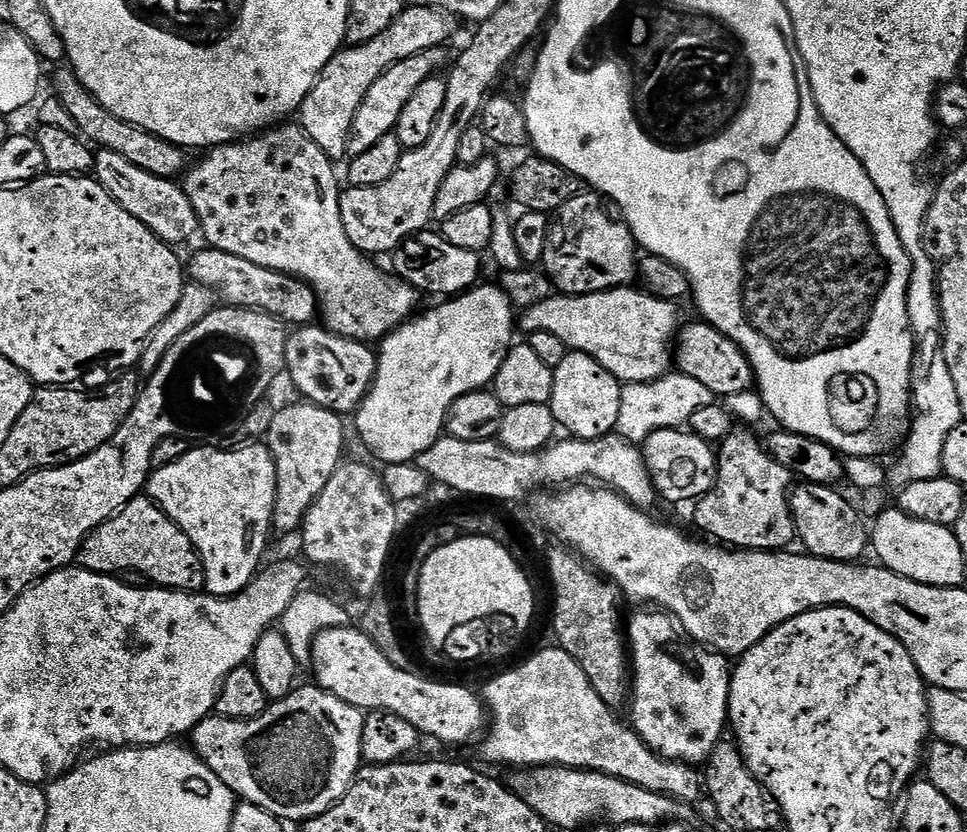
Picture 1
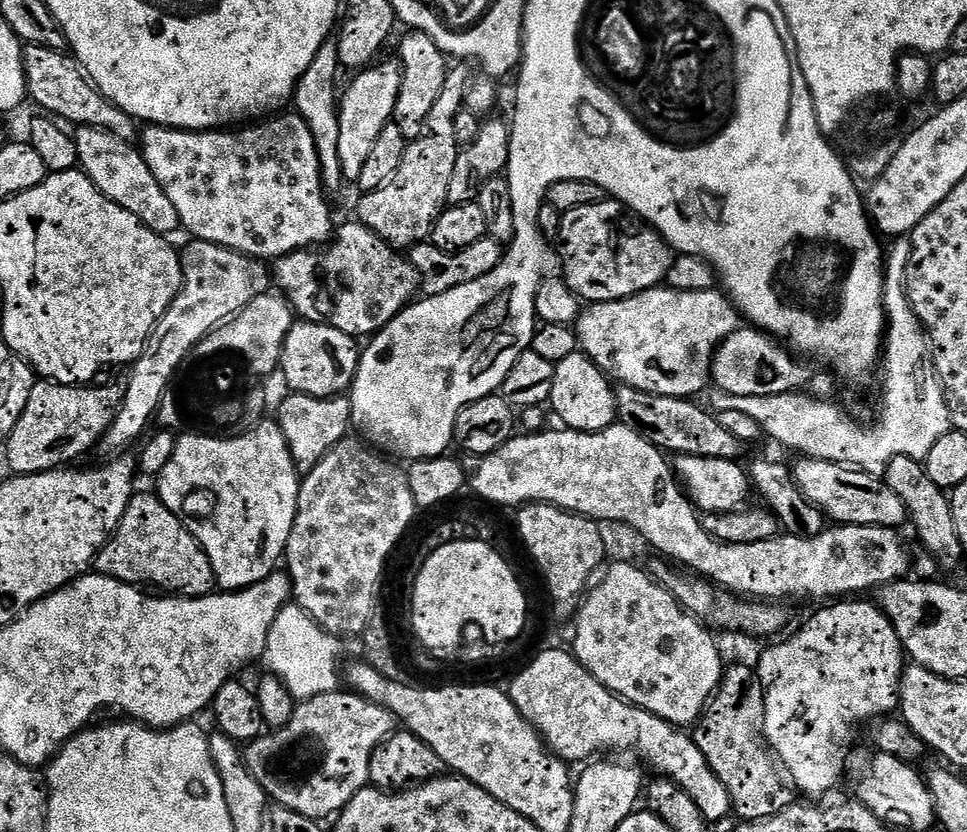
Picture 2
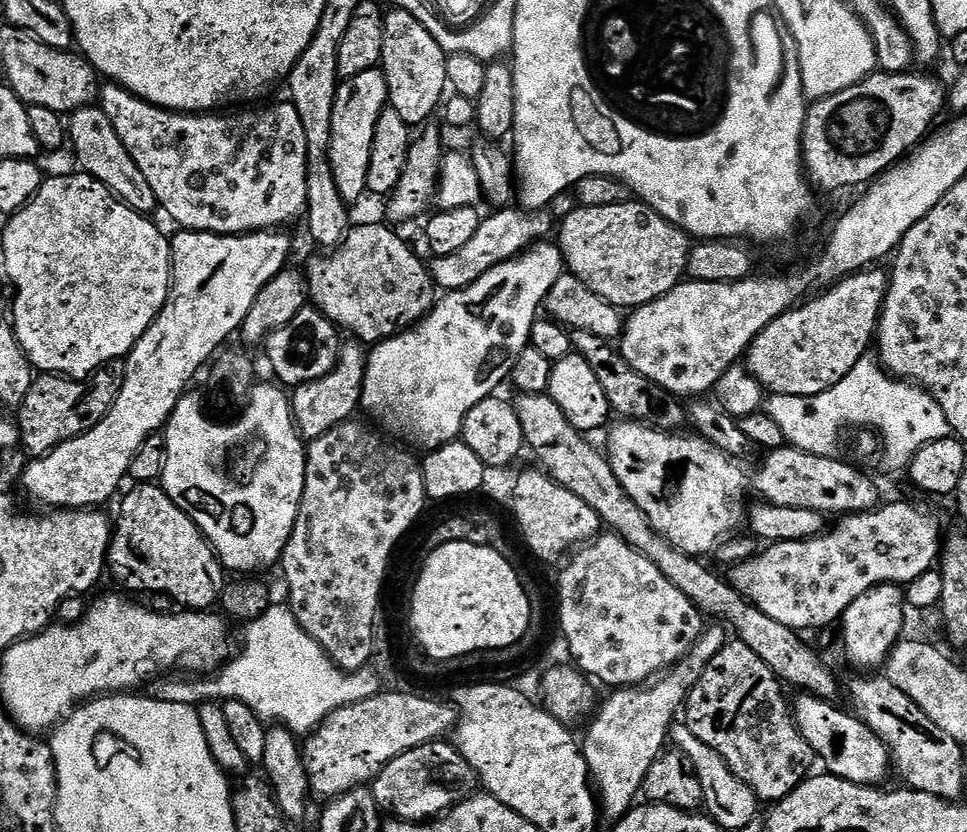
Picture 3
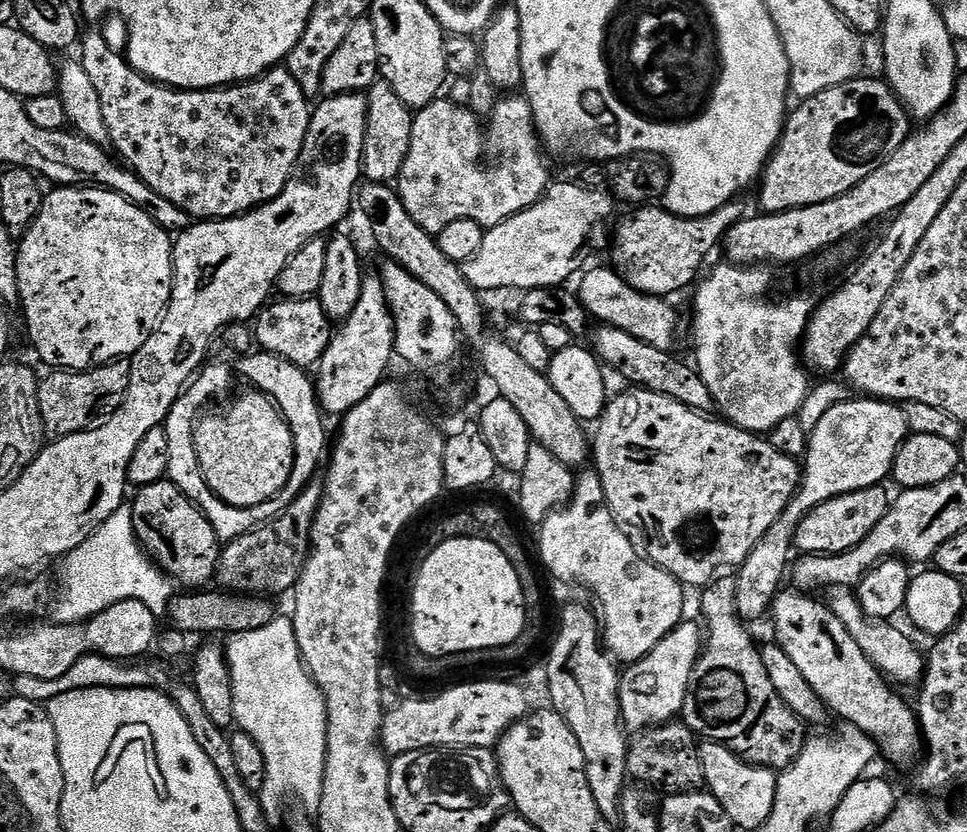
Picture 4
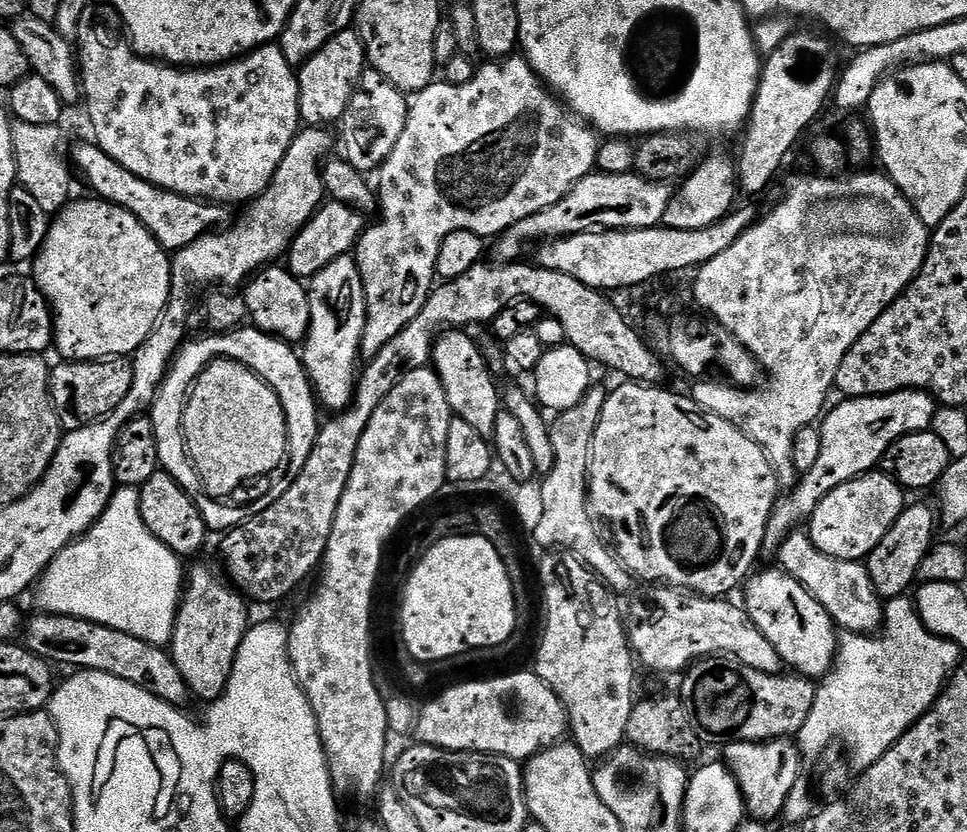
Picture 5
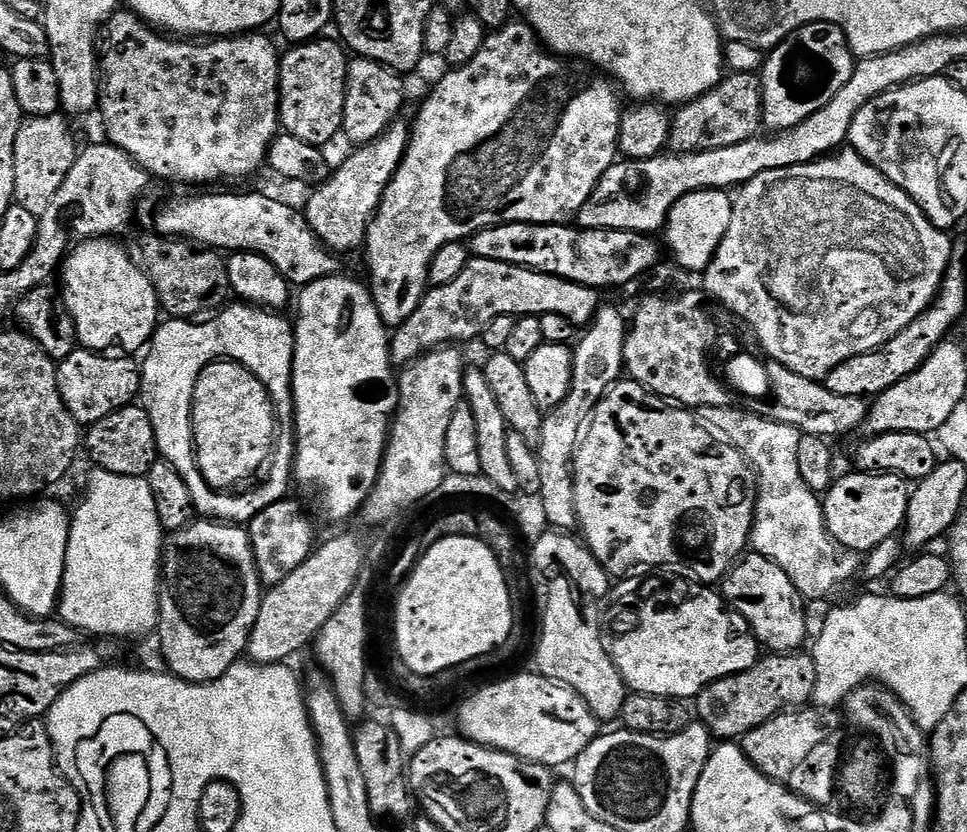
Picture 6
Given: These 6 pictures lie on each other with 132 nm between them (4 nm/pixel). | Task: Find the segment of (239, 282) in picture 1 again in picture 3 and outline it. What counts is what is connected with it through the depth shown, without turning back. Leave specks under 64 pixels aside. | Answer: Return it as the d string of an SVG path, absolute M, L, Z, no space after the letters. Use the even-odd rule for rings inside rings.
M387 223L359 224L348 229L348 236L339 248L327 254L316 254L320 256L309 262L308 268L306 267L306 279L311 303L333 324L341 329L349 328L357 336L353 336L357 341L372 346L423 320L432 311L432 305L438 299L438 289L432 283L429 265L425 261L423 264L416 257L415 250L398 233L391 232L396 230Z

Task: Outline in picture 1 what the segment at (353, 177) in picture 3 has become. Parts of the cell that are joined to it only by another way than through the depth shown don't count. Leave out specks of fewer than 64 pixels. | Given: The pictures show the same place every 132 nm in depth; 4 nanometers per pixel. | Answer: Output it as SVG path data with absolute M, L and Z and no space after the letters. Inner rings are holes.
M443 47L431 48L405 60L399 60L397 64L390 66L390 70L386 70L382 74L382 78L378 78L378 82L374 82L374 86L370 86L370 90L366 90L366 94L362 98L362 106L358 106L358 114L354 114L354 126L348 139L349 157L370 150L370 146L374 146L374 142L378 142L378 138L395 133L398 114L402 114L406 102L410 102L414 90L418 90L418 86L422 86L422 82L426 82L426 78L437 75L445 67L444 51Z

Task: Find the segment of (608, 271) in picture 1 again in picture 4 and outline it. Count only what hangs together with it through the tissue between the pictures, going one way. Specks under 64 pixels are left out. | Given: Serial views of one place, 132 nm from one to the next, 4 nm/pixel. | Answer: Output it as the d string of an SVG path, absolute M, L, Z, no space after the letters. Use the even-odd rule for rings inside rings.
M734 199L705 216L675 216L663 206L637 207L633 211L636 213L626 217L616 228L611 267L626 283L634 286L634 290L645 292L647 296L672 298L683 288L691 289L701 275L704 259L721 247L730 226L744 219L746 209L742 201Z

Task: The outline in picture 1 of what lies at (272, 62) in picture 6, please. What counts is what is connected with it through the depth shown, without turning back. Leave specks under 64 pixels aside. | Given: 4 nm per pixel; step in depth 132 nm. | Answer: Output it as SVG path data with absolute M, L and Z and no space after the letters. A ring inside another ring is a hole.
M284 122L251 138L219 144L217 148L205 151L203 156L204 160L187 169L182 187L200 219L198 232L208 239L205 240L207 247L238 254L238 258L246 258L246 262L254 262L254 266L303 280L314 290L323 327L351 340L379 342L417 311L416 303L422 300L421 293L391 271L383 272L372 261L375 259L360 252L350 238L346 238L340 213L342 180L340 184L336 177L337 165L322 154L318 142L314 142L299 123Z

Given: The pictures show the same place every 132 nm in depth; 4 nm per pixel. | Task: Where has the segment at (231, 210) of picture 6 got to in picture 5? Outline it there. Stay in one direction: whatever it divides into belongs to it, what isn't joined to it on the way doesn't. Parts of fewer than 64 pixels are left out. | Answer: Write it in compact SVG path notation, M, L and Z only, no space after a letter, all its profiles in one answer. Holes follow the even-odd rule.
M95 142L76 144L70 152L70 160L75 171L93 188L95 195L109 204L125 208L150 234L161 244L165 252L175 254L180 249L190 246L198 238L219 229L225 223L229 209L206 200L195 200L189 196L179 196L165 188L155 188L150 182L138 178L138 174L130 174L126 166L114 162L110 154L106 154Z

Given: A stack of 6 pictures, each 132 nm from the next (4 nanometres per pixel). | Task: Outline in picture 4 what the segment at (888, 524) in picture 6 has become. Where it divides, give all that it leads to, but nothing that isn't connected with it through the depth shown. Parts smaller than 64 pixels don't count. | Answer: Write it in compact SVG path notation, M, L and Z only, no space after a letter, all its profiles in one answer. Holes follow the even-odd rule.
M880 486L854 490L850 494L830 498L830 502L822 502L817 508L810 510L810 514L802 518L796 530L795 551L806 556L829 556L842 554L858 546L858 542L862 542L862 538L866 538L866 534L870 534L870 530L874 530L874 526L878 526L878 522L886 514L890 496L884 490Z

